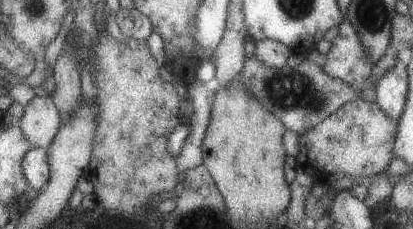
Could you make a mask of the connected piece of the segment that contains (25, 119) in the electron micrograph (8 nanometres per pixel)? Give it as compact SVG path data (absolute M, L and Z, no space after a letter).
M34 96L23 106L23 116L18 120L18 125L30 148L47 150L61 122L49 96Z

